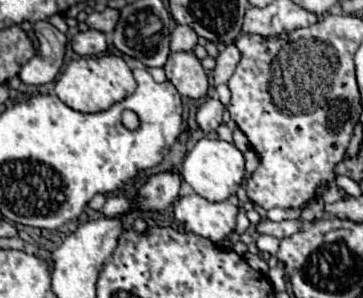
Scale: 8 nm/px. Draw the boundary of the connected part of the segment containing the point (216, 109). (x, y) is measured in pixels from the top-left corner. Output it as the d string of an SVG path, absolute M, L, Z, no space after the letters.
M210 98L206 100L200 110L198 110L198 126L204 134L210 134L210 132L216 132L216 128L220 126L222 122L222 112L224 112L224 106L220 104L218 98Z

